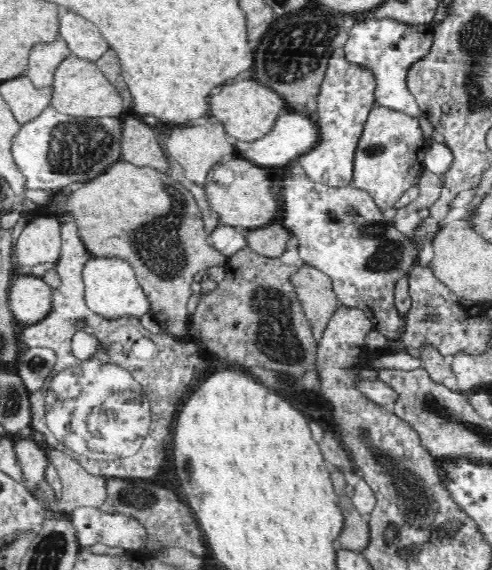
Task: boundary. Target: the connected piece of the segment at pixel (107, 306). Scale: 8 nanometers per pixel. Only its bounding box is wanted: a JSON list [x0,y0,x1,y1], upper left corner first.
[82,254,151,318]

